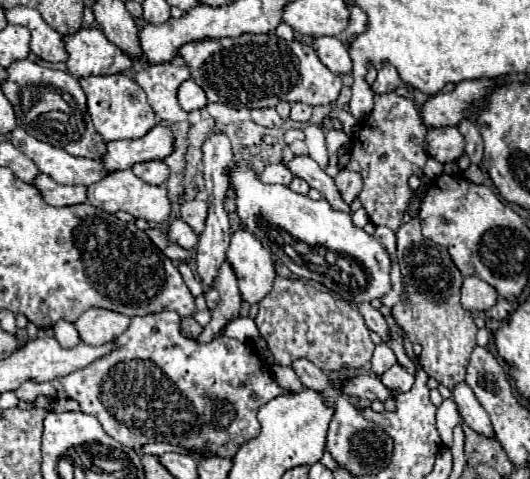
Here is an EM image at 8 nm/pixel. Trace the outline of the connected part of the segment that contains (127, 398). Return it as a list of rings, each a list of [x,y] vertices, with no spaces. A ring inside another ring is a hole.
[[[172,310],[134,316],[118,342],[120,348],[116,352],[70,376],[58,378],[50,384],[38,384],[32,380],[22,382],[16,390],[18,400],[32,404],[38,396],[48,396],[52,400],[58,396],[72,398],[80,404],[84,414],[98,418],[108,436],[130,448],[140,448],[150,442],[170,442],[200,452],[208,448],[218,456],[232,458],[246,440],[252,440],[260,432],[260,424],[256,420],[260,406],[276,396],[290,394],[290,390],[276,384],[268,364],[252,346],[228,336],[218,336],[210,344],[198,344],[180,332],[180,316]]]

